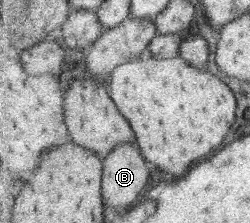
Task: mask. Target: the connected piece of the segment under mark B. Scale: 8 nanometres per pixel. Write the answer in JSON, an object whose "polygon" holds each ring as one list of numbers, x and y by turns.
{"polygon":[[126,142,104,160,104,198,108,194,118,200,114,204,128,206,146,188,150,178,148,164,138,146]]}

